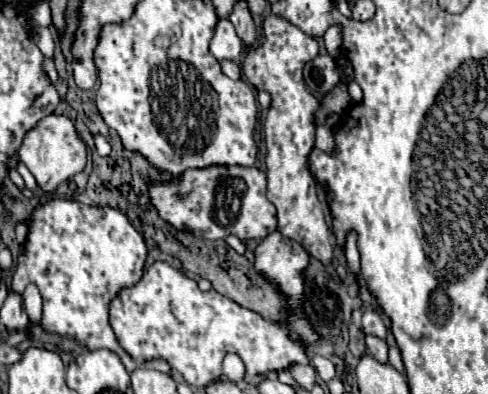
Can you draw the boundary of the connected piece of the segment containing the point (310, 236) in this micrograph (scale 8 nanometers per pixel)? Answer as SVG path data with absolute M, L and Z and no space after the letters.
M302 35L302 37L284 37L284 41L264 41L258 49L250 49L244 61L244 75L246 79L256 87L264 89L272 97L272 105L266 115L264 123L264 141L266 141L266 171L268 171L268 199L276 207L276 219L278 219L278 231L300 243L314 259L320 259L324 265L332 265L334 259L334 247L330 241L330 229L324 221L324 213L318 201L316 193L316 181L312 173L308 171L308 155L314 147L314 111L318 109L318 99L310 95L304 87L302 79L302 67L318 55L318 41L314 37Z

